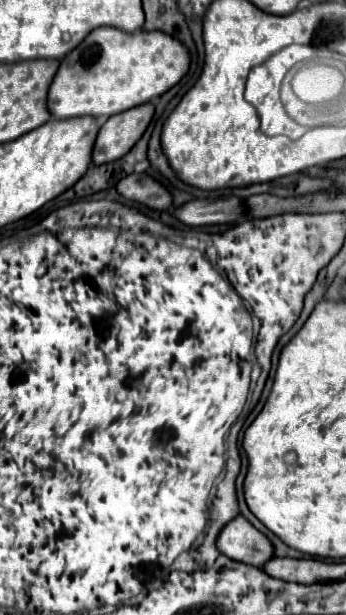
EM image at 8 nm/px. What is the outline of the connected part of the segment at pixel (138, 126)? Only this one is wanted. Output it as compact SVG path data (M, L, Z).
M147 102L111 116L99 130L97 144L93 150L93 164L105 164L123 158L143 136L153 114L155 104Z

